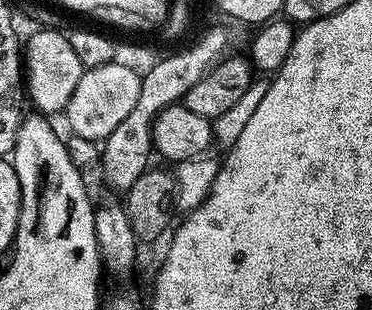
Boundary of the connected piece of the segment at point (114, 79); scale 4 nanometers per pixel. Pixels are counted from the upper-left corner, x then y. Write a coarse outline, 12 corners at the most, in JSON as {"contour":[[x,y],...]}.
{"contour":[[85,69],[64,109],[69,131],[108,138],[137,104],[139,71]]}

